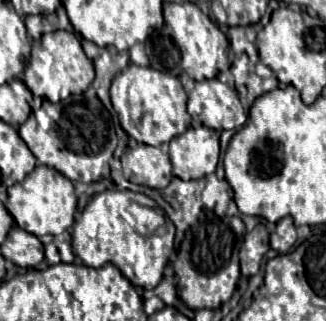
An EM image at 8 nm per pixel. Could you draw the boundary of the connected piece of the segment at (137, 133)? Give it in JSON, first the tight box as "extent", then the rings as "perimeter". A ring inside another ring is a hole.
{"extent":[111,65,191,147],"perimeter":[[[129,65],[121,75],[117,75],[111,85],[111,103],[119,115],[121,127],[129,133],[129,137],[145,145],[159,147],[169,143],[191,123],[191,115],[187,113],[187,93],[179,79],[151,67]]]}

